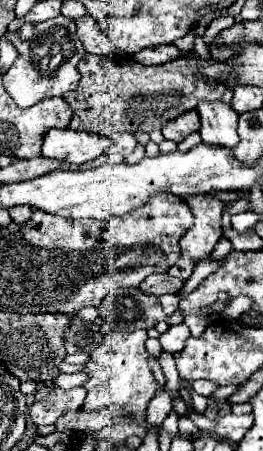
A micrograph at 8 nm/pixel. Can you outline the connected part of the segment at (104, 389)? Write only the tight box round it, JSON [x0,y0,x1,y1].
[82,331,160,421]

